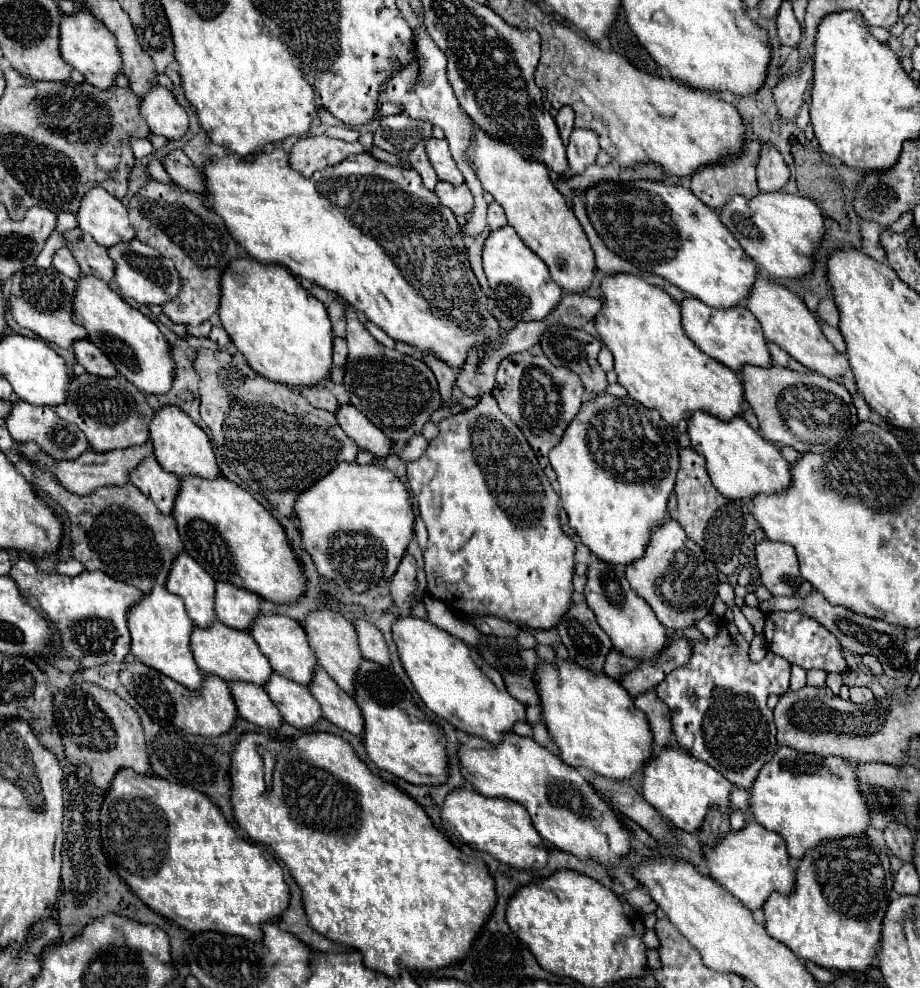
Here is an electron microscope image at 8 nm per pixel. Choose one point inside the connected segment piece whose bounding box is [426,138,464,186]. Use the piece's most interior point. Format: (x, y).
(438, 154)

